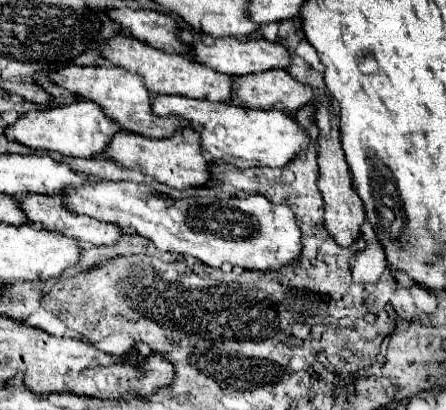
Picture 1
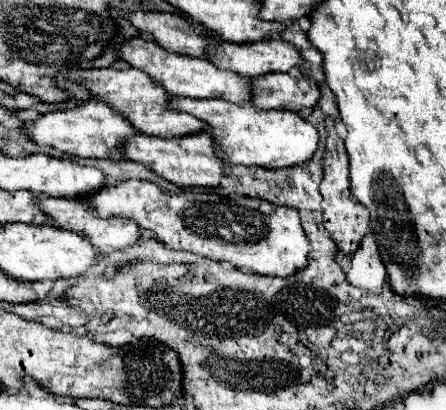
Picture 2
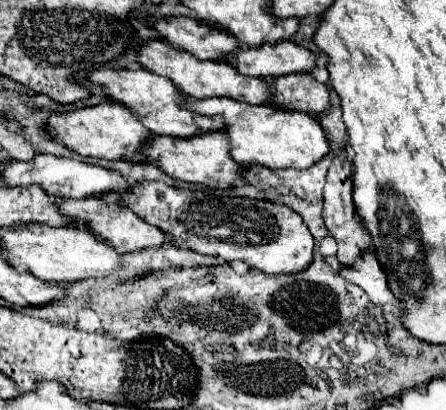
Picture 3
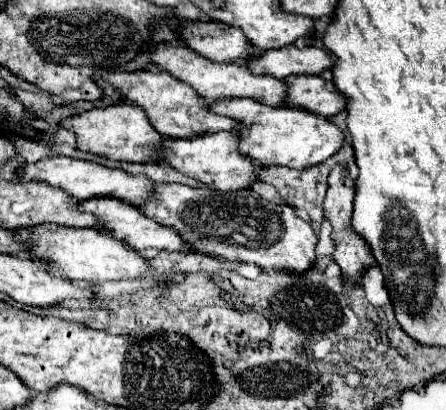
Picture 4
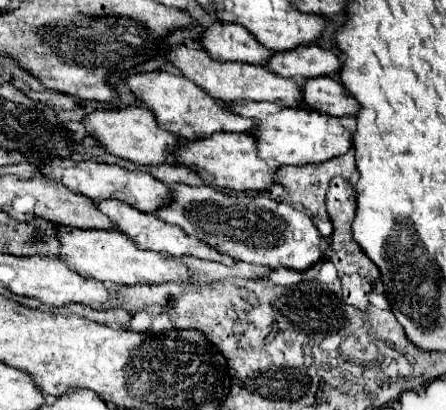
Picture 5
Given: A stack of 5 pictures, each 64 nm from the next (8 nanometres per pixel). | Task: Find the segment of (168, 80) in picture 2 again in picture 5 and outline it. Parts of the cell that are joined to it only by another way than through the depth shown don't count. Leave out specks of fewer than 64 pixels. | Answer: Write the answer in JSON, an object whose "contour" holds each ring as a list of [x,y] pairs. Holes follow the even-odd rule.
{"contour":[[[174,46],[166,52],[166,62],[176,66],[182,76],[192,80],[196,86],[200,86],[204,92],[208,92],[212,98],[218,98],[222,102],[234,102],[234,100],[266,100],[266,102],[276,102],[284,106],[300,106],[302,92],[300,86],[292,78],[282,78],[264,66],[254,66],[254,64],[244,64],[244,62],[218,62],[210,58],[204,50],[188,48],[188,46]]]}

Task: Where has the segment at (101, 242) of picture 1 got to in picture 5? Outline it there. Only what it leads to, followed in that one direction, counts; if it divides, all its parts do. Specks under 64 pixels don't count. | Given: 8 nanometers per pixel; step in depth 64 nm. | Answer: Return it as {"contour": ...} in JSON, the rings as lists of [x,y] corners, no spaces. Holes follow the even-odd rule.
{"contour":[[[102,200],[96,204],[100,208],[100,212],[104,212],[114,224],[116,224],[116,230],[118,232],[124,232],[128,234],[134,244],[138,244],[138,248],[144,248],[144,250],[154,250],[154,252],[162,252],[162,254],[170,254],[170,256],[194,256],[194,258],[202,258],[202,260],[214,260],[214,262],[222,262],[226,266],[232,266],[234,260],[226,254],[220,254],[218,250],[206,246],[204,242],[200,242],[198,238],[194,236],[186,236],[178,226],[172,226],[172,224],[166,224],[162,220],[158,220],[154,214],[144,214],[120,200]]]}

